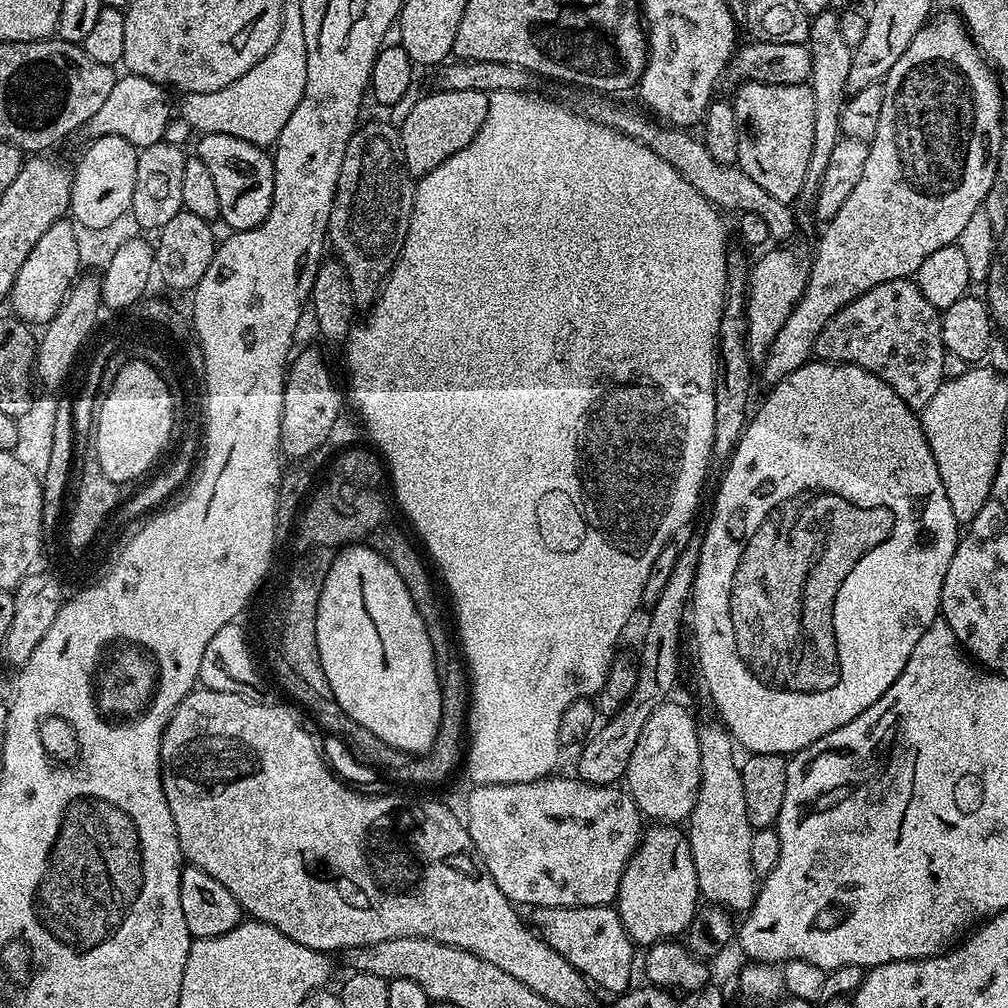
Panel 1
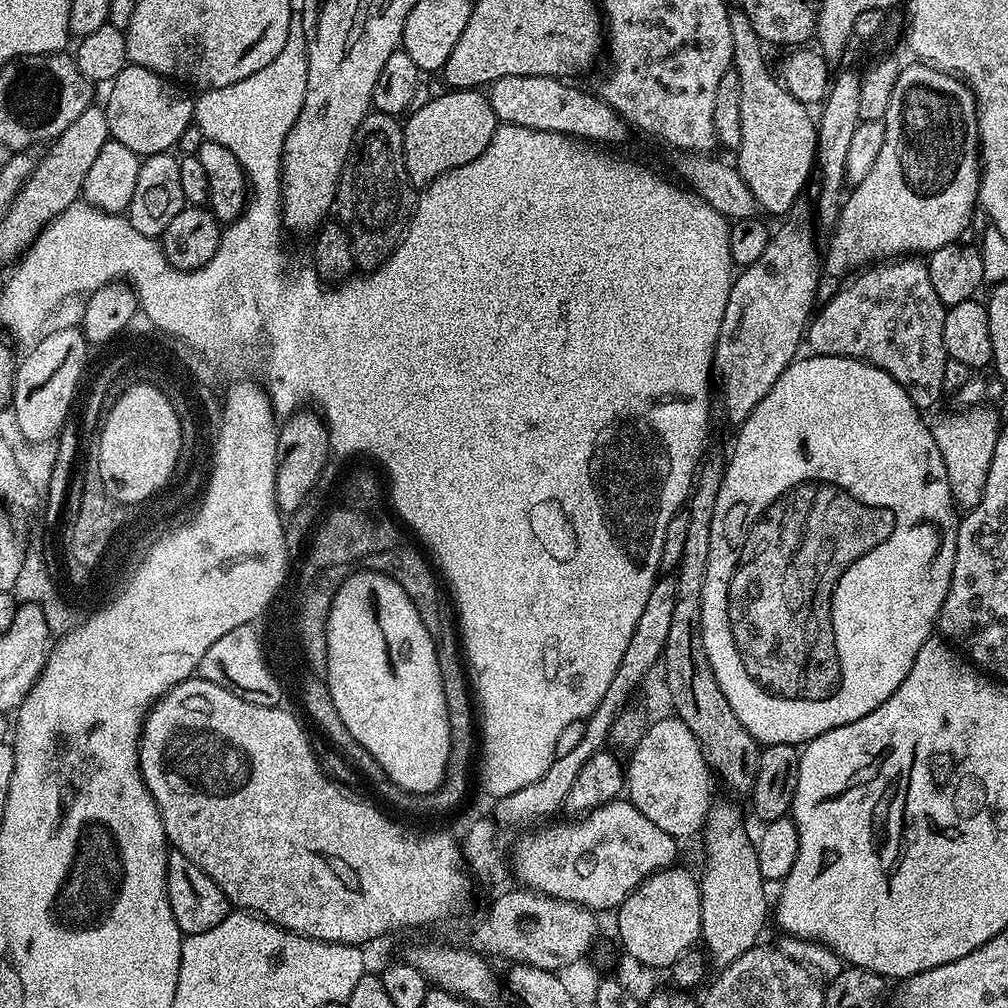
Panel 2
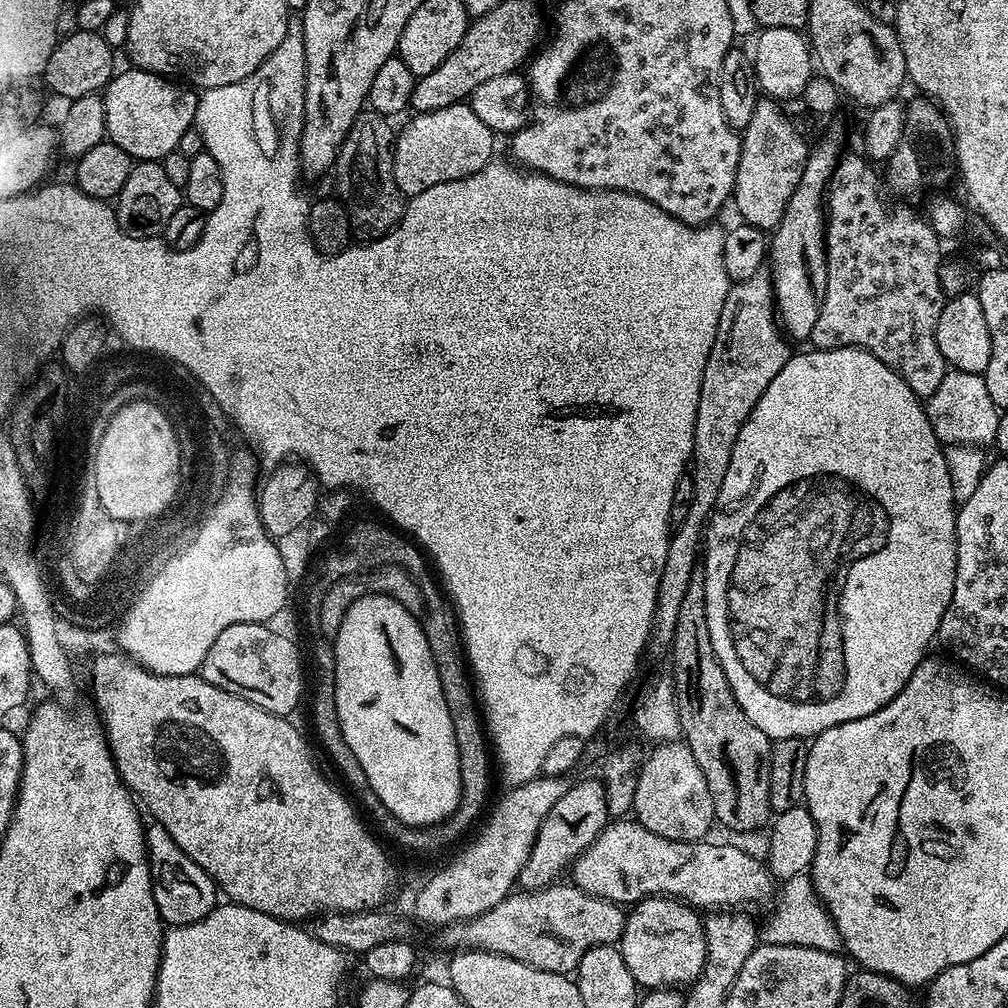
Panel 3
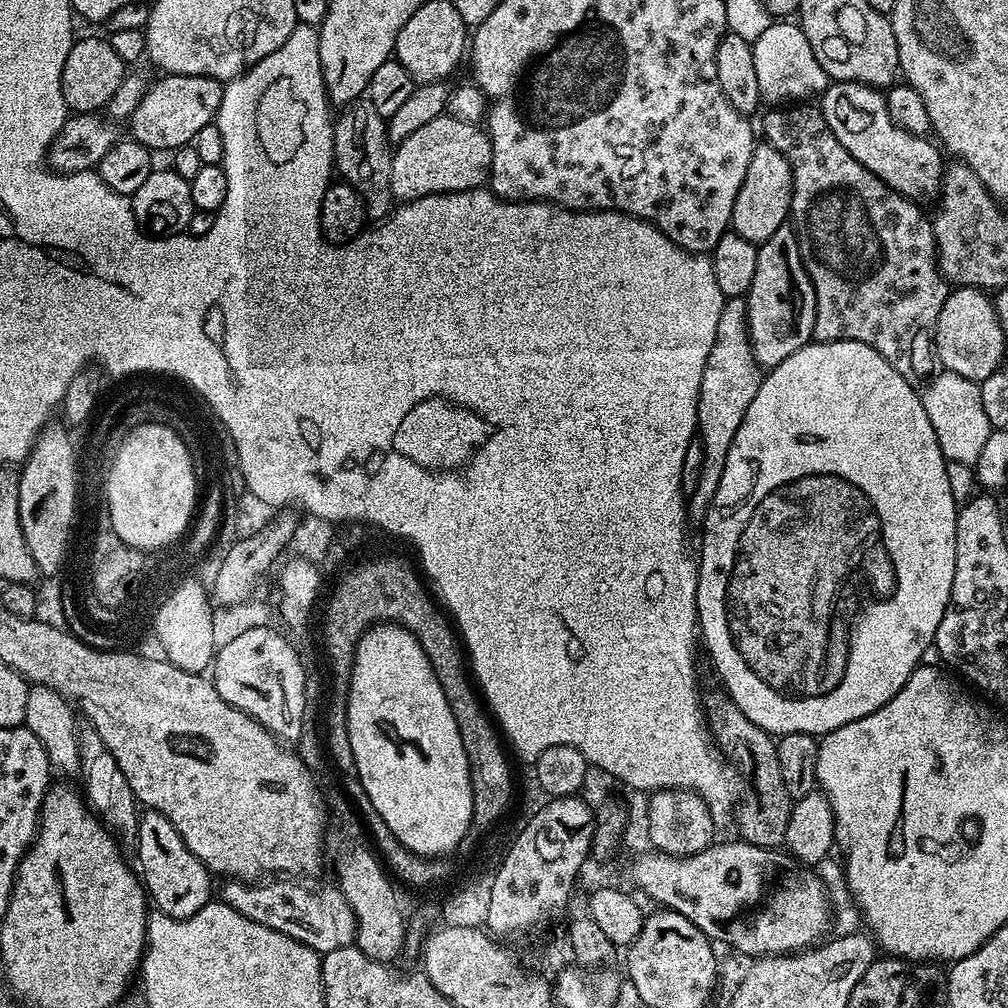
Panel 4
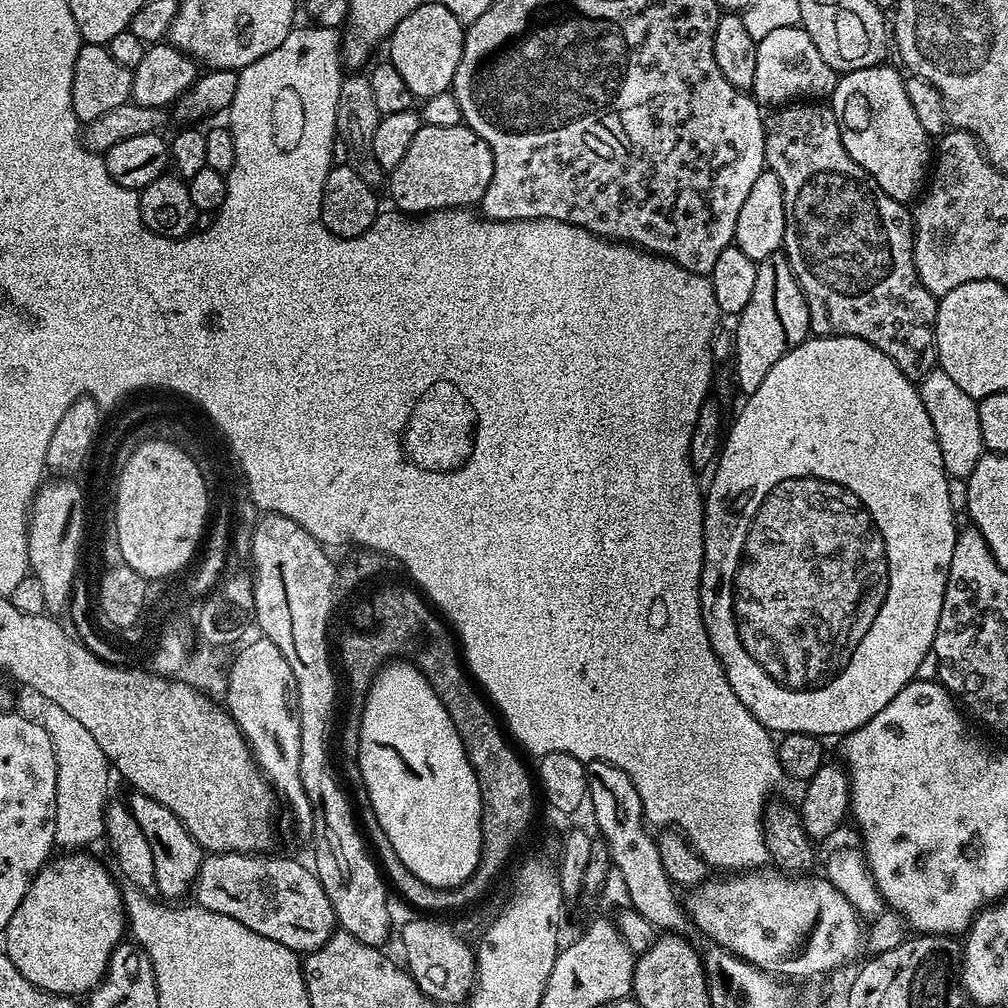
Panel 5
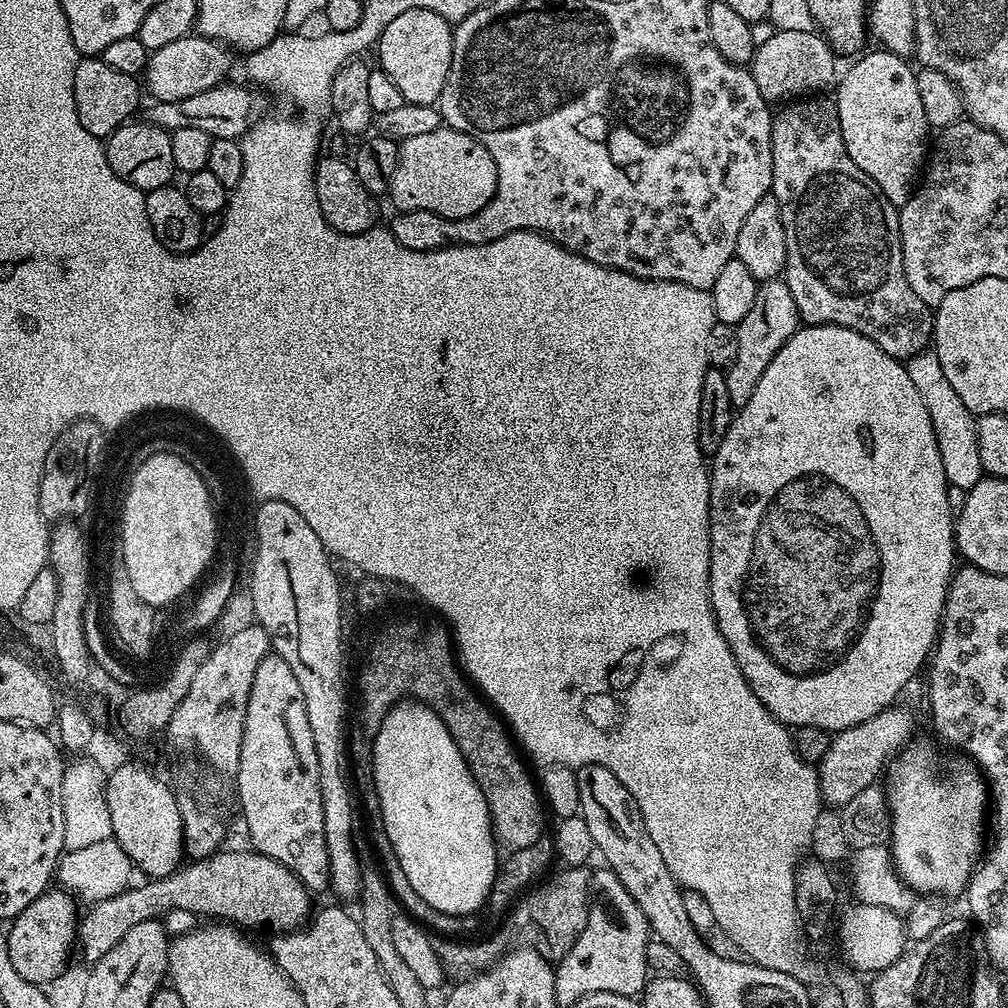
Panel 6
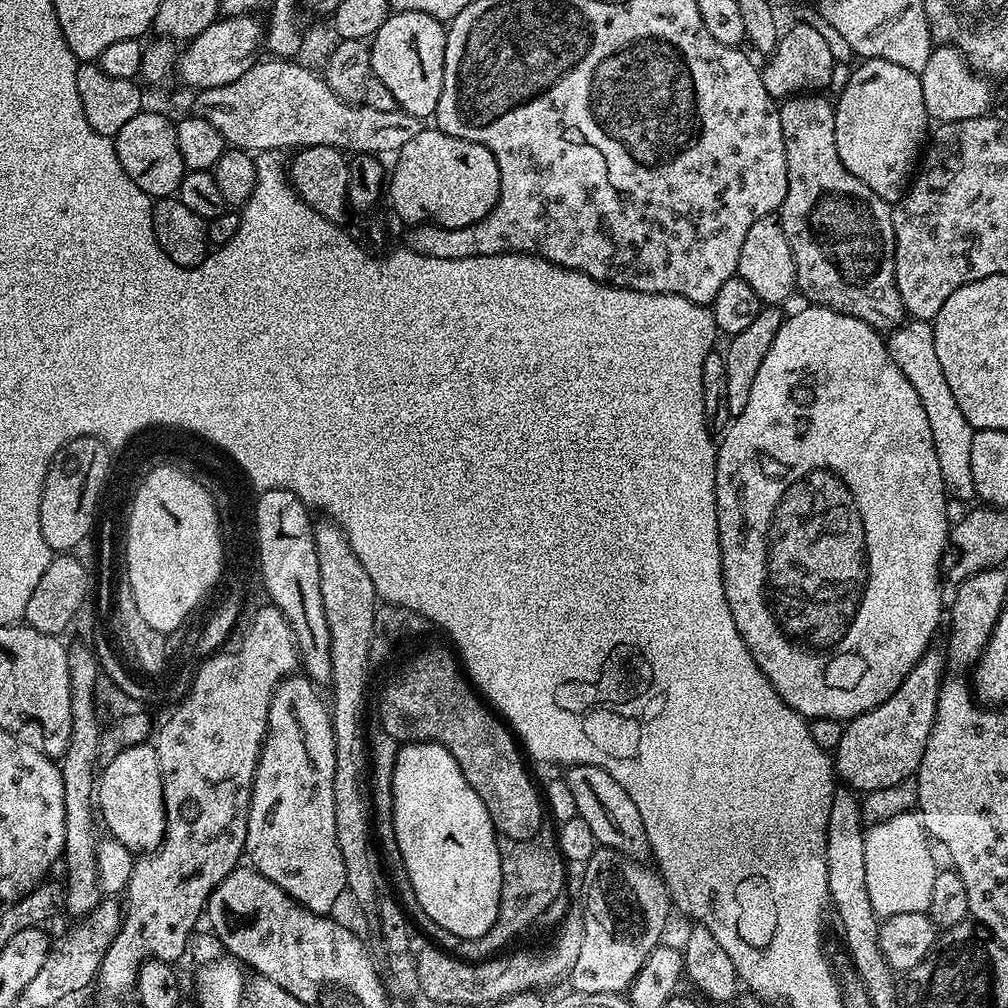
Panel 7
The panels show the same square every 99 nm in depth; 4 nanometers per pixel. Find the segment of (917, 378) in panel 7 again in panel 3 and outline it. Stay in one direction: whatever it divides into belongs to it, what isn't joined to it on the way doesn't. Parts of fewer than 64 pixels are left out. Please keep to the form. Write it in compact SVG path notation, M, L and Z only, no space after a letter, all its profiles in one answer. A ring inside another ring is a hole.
M945 371L938 390L927 397L926 411L934 434L944 446L995 445L1001 409L986 390L986 382L979 372Z

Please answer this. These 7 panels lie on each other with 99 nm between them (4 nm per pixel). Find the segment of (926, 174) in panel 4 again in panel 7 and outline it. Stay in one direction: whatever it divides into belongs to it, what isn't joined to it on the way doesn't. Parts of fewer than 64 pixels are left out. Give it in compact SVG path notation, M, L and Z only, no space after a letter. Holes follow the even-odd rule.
M885 59L861 61L835 103L835 146L842 164L879 197L896 203L917 169L930 130L919 73Z

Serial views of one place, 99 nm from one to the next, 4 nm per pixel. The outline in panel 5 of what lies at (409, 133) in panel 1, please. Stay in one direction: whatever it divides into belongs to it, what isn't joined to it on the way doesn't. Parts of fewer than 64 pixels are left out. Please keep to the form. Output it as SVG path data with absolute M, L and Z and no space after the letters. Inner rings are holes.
M461 122L454 126L430 126L424 124L414 134L414 142L410 142L410 150L406 150L406 158L398 162L398 166L386 180L386 189L392 195L397 209L404 214L427 214L445 208L472 208L479 205L486 194L486 186L490 186L490 178L494 178L494 158L490 146L474 134L467 124Z

